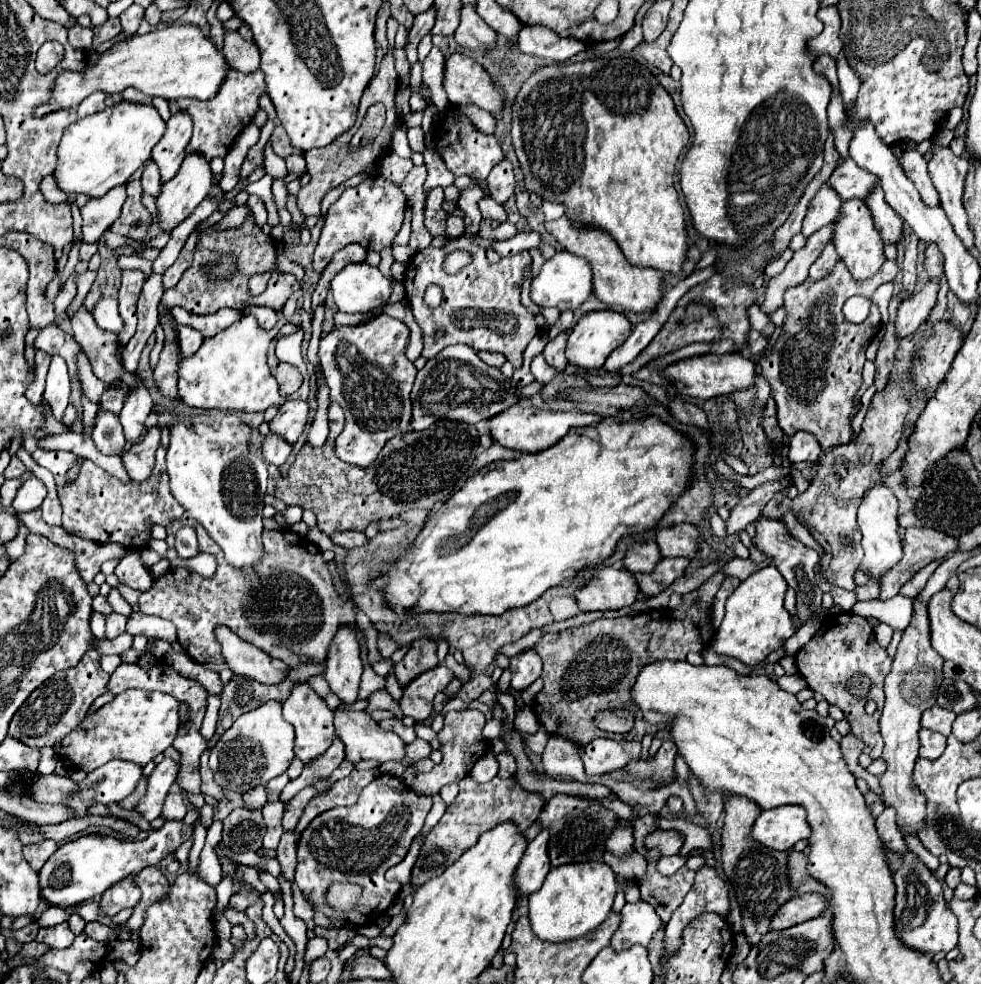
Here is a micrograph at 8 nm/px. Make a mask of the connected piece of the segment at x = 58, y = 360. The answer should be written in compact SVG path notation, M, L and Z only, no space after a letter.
M53 355L43 397L51 405L51 413L57 421L63 417L63 411L69 405L69 393L71 393L71 379L67 373L67 363L63 361L63 357Z

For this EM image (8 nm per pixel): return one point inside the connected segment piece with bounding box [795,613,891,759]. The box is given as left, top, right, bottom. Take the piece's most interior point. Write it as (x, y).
(826, 664)

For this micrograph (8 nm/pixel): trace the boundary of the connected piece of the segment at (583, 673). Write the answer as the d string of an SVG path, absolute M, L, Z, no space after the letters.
M717 571L701 587L683 595L683 603L677 609L665 607L635 617L597 619L559 633L545 633L535 645L543 661L541 679L545 681L533 705L541 725L549 733L561 735L575 745L587 745L591 739L605 737L605 731L593 723L595 713L611 707L633 709L631 683L635 683L647 663L663 659L685 661L687 653L703 653L711 645L715 635L711 623L713 597L723 581L725 573Z

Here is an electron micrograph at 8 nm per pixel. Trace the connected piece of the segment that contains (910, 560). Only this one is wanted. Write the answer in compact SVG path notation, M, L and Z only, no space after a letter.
M927 527L905 529L903 559L899 561L899 567L893 567L891 571L887 571L887 577L883 577L879 599L895 597L899 593L899 587L907 583L923 565L943 559L947 553L955 549L957 549L957 539L943 535L941 531Z

